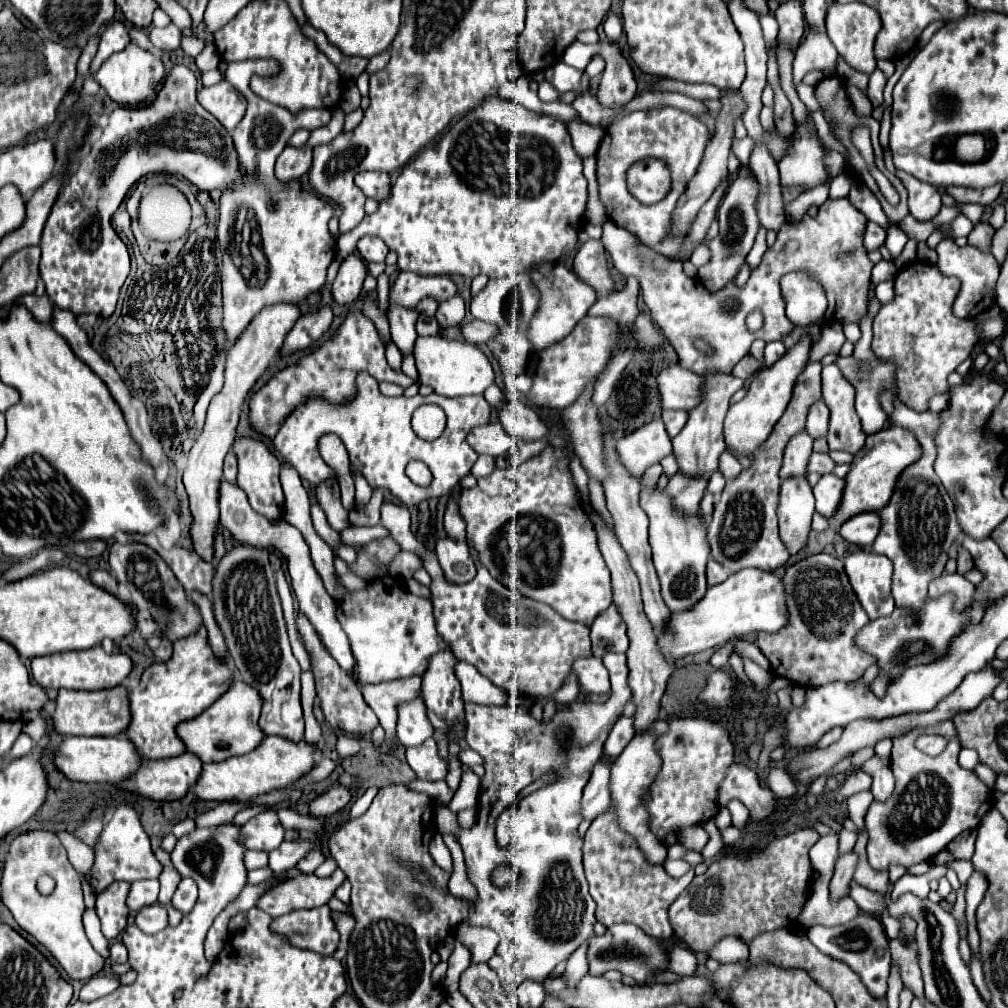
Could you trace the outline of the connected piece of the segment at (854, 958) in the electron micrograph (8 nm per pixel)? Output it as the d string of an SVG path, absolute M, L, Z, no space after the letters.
M859 915L853 921L845 925L837 925L837 927L815 925L807 931L807 937L825 955L847 963L855 973L859 973L859 977L863 979L865 987L871 991L873 997L885 997L887 977L889 977L889 967L891 967L891 953L889 953L889 939L877 917Z

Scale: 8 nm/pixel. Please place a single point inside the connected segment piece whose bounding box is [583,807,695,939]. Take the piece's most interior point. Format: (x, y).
(627, 889)

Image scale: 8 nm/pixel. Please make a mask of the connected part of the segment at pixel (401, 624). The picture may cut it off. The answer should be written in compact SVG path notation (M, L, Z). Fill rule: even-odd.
M375 579L363 589L347 589L347 595L337 603L337 621L347 633L355 657L351 679L357 685L423 675L435 653L451 649L435 629L431 601L411 595L397 579L391 579L389 585Z

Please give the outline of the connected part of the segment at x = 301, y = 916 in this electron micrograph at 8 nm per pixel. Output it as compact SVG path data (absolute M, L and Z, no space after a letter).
M323 905L311 911L293 911L273 921L271 929L285 935L291 945L315 951L319 955L333 955L339 943L339 931L333 921L333 911Z

